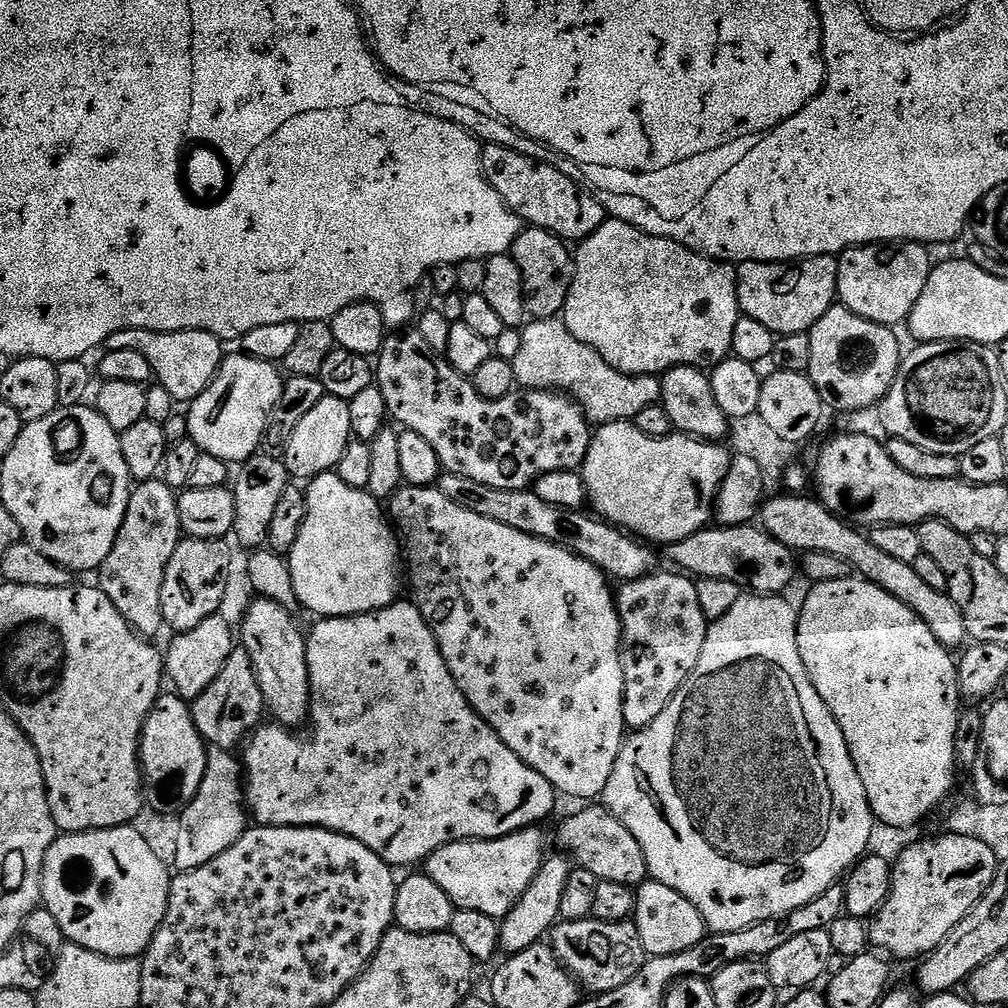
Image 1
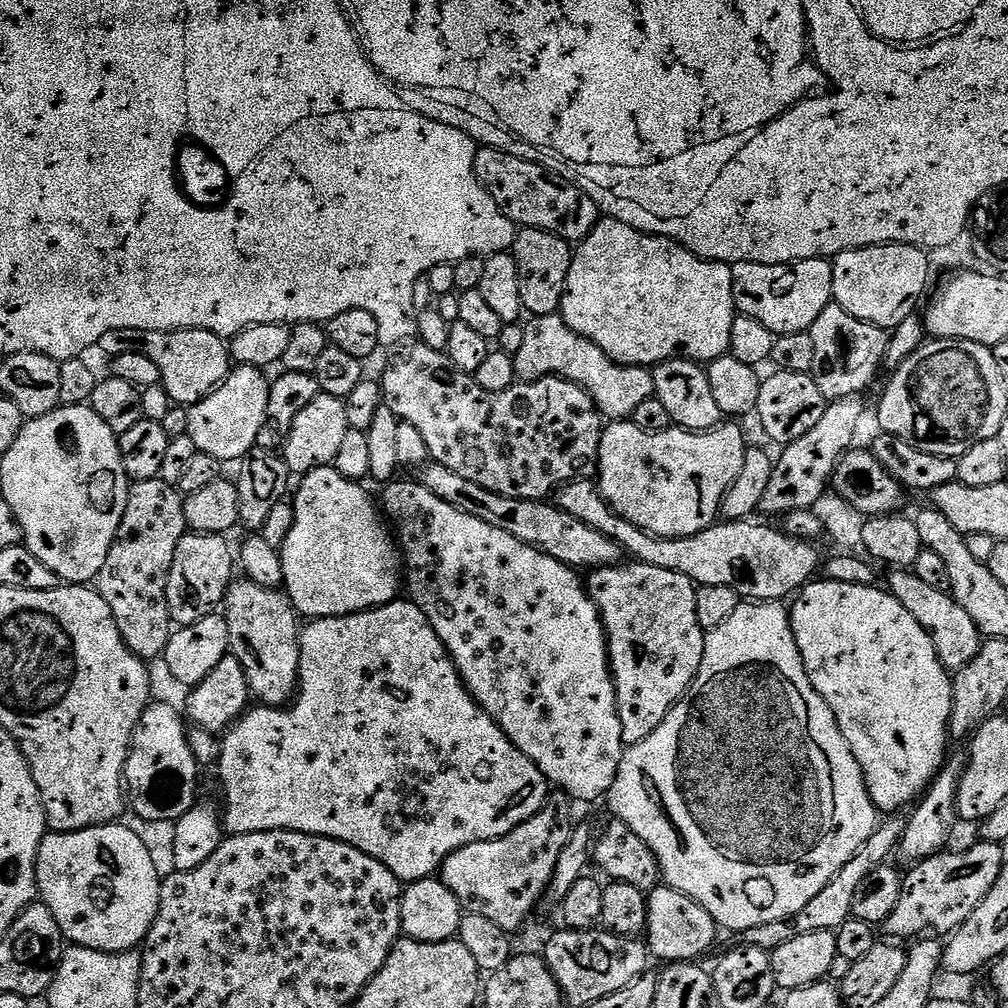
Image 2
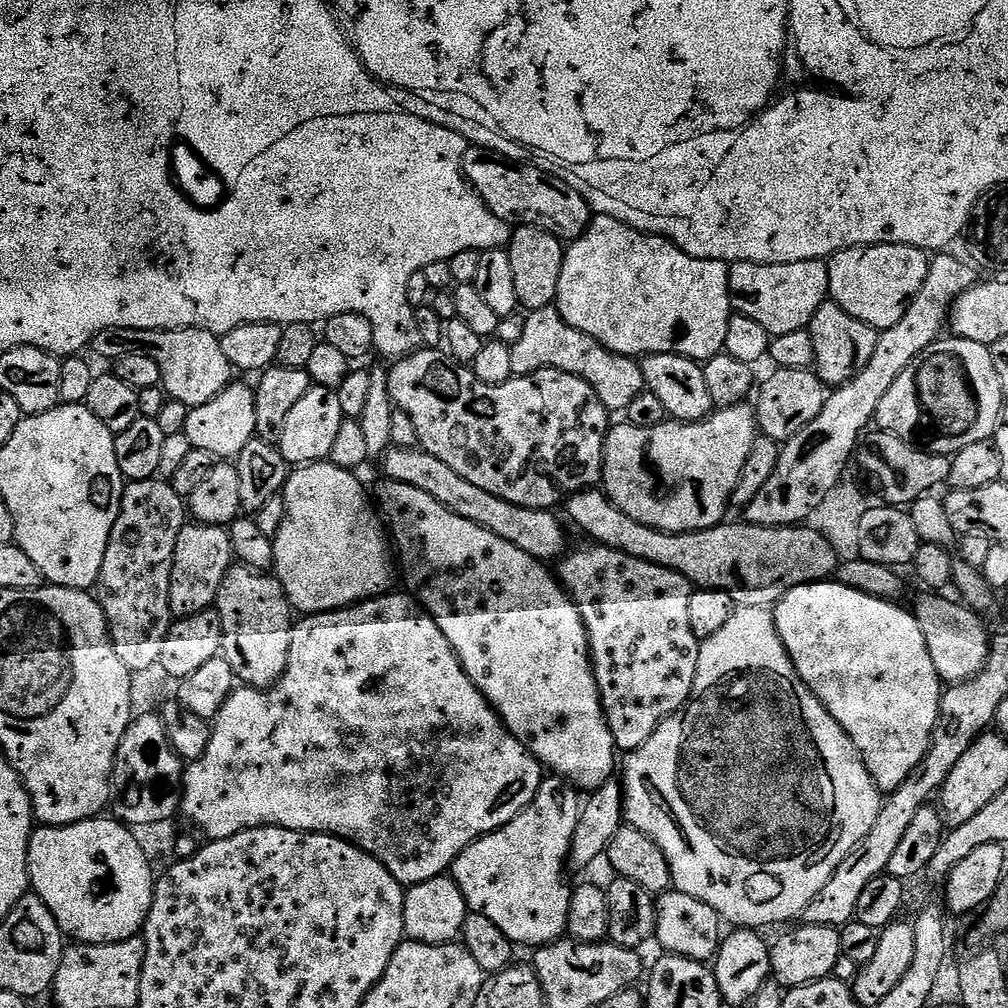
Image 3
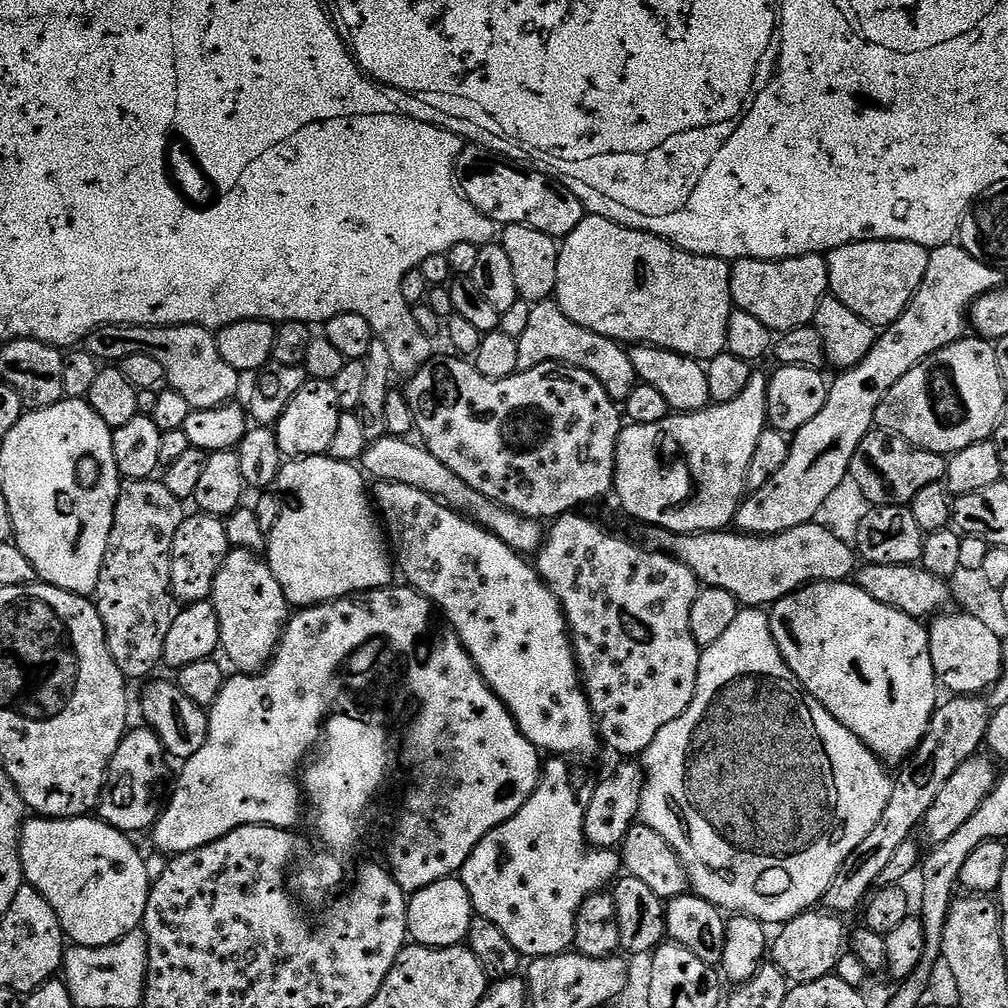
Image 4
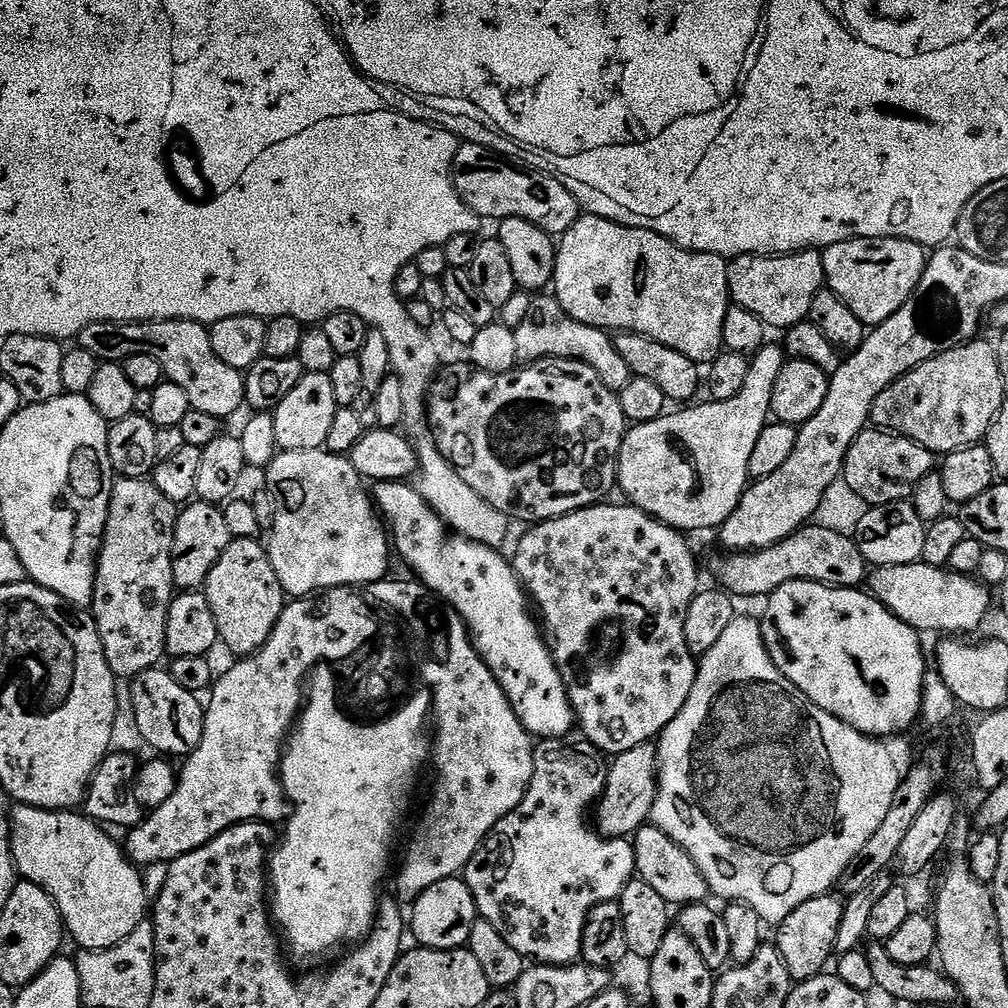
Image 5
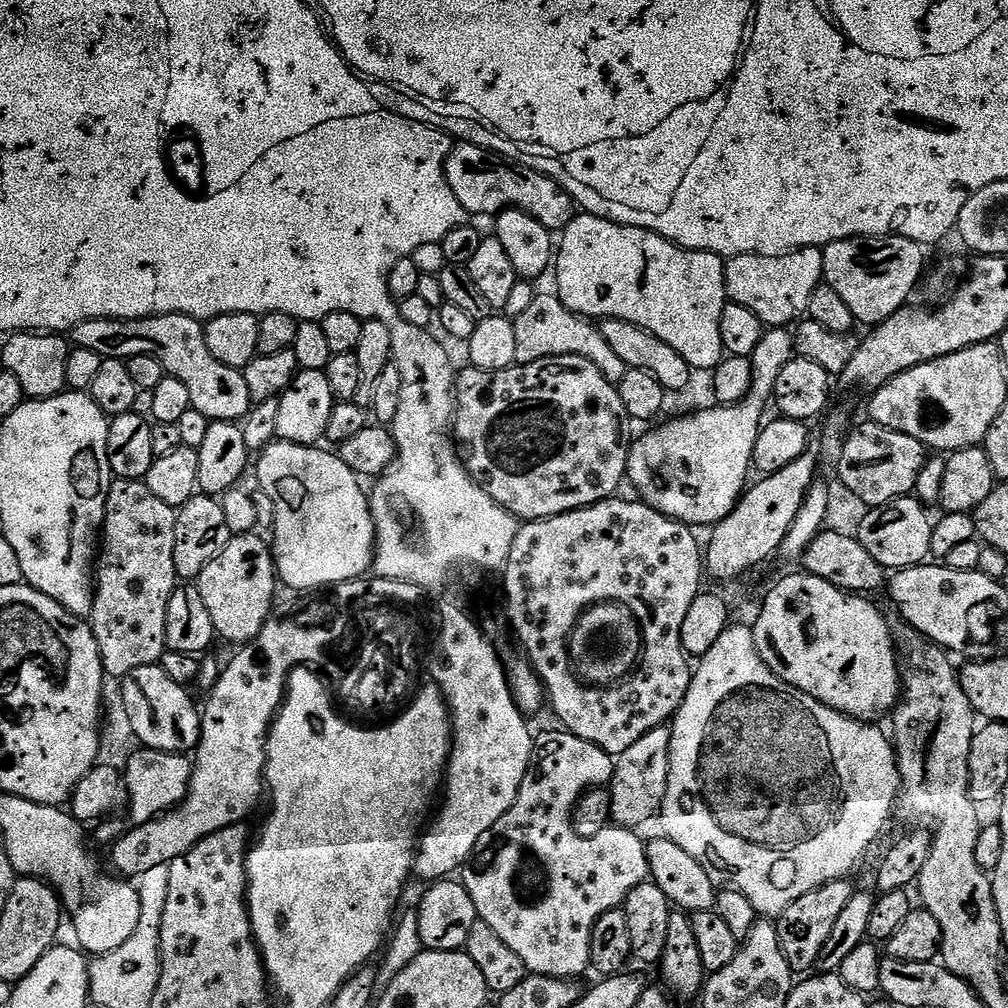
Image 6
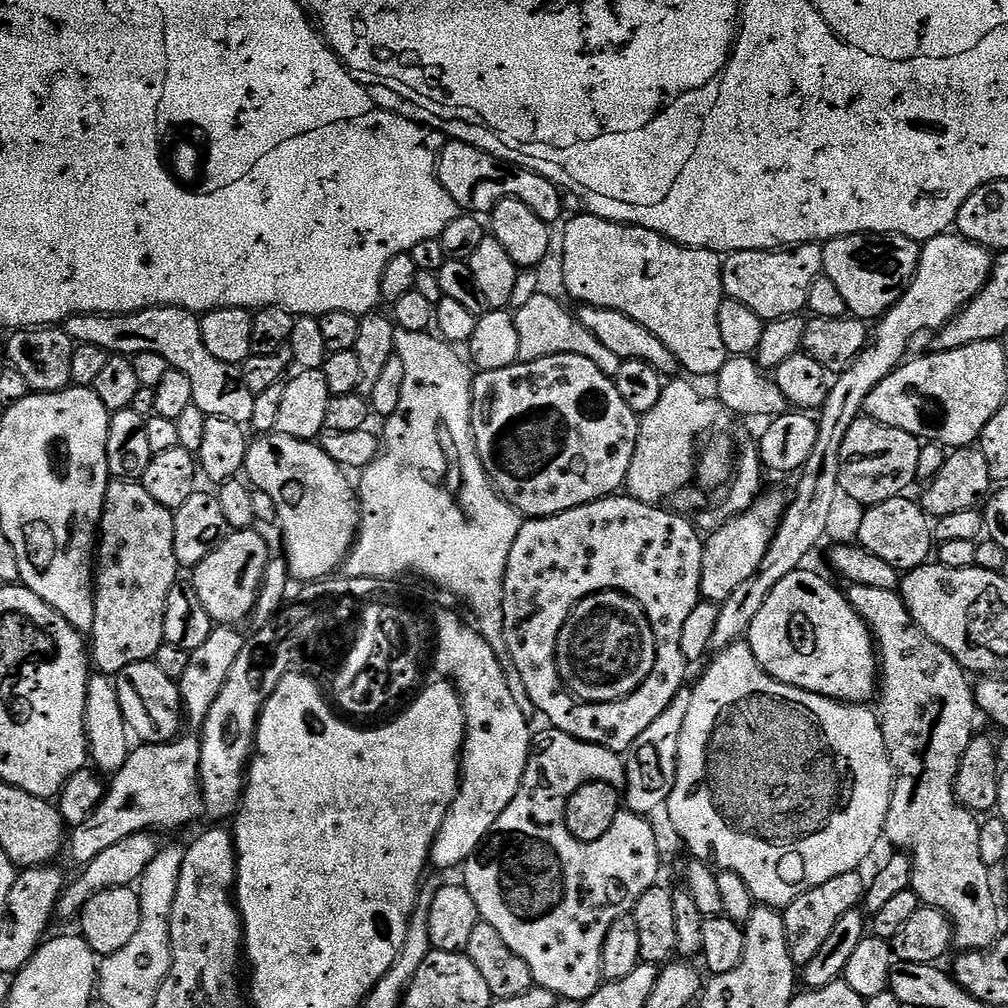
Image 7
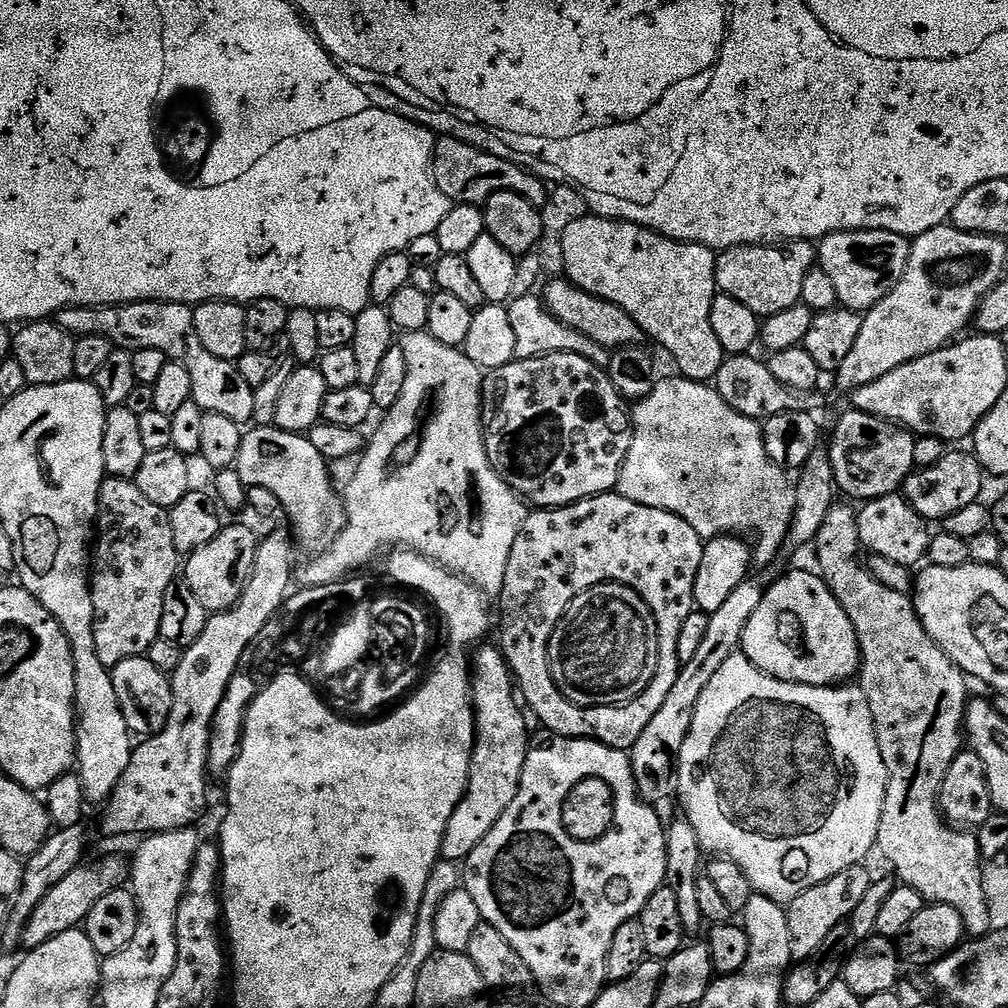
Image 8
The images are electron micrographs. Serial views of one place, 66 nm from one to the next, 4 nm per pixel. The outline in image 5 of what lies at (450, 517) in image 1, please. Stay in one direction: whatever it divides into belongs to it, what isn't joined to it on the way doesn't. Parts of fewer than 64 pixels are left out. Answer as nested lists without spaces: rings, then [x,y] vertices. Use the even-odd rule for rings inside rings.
[[[382,480],[375,485],[376,492],[374,488],[374,503],[390,533],[395,555],[397,552],[404,556],[416,575],[413,577],[467,624],[473,644],[494,678],[498,678],[524,729],[536,738],[567,737],[576,724],[568,688],[509,557],[504,557],[503,551],[453,534],[444,519],[410,485]]]

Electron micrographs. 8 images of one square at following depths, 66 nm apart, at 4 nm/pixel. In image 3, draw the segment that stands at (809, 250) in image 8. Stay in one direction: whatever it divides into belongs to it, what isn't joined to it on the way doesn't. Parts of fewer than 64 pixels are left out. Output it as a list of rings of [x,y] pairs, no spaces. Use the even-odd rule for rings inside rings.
[[[822,260],[806,262],[790,262],[789,264],[759,264],[758,262],[738,262],[728,270],[728,289],[732,295],[732,307],[746,318],[754,318],[762,326],[766,326],[769,336],[791,334],[794,330],[802,330],[811,324],[814,314],[829,299],[828,266]]]

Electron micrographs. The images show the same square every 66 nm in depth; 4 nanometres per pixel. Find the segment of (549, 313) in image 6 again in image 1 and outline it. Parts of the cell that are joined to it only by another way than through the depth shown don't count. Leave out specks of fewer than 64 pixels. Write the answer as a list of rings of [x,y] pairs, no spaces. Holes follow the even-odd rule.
[[[563,319],[532,320],[523,325],[520,337],[522,346],[511,360],[517,385],[524,390],[555,390],[567,394],[580,405],[584,417],[593,425],[613,424],[619,420],[632,422],[642,410],[646,410],[646,406],[660,403],[660,376],[627,376],[614,370],[602,354],[590,350],[586,342],[578,342],[578,338],[566,330]]]

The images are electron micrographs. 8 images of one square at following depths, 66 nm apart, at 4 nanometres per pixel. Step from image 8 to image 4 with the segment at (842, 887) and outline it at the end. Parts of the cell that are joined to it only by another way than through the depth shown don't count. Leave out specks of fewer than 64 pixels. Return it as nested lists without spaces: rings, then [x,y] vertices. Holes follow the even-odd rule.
[[[809,910],[798,914],[793,920],[786,921],[779,929],[780,932],[770,944],[770,960],[782,970],[782,974],[793,985],[806,982],[818,982],[818,978],[826,978],[835,973],[839,958],[846,952],[846,932],[844,936],[844,924],[839,915],[827,910]]]

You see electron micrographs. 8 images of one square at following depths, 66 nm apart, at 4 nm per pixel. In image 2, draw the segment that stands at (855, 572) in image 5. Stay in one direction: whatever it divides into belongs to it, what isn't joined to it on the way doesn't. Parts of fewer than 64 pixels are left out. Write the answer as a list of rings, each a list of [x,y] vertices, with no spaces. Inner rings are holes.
[[[592,478],[572,480],[569,484],[564,484],[556,489],[554,503],[556,507],[566,510],[566,514],[574,514],[574,518],[586,522],[586,526],[591,526],[593,530],[598,530],[602,534],[614,538],[633,561],[658,566],[658,570],[674,570],[678,574],[690,578],[693,584],[697,586],[730,586],[736,590],[741,598],[747,598],[752,602],[783,601],[784,596],[790,595],[789,597],[791,597],[793,594],[799,593],[800,589],[809,583],[822,568],[822,555],[820,556],[815,543],[794,538],[779,527],[776,529],[771,528],[768,524],[752,524],[756,522],[751,519],[717,522],[711,528],[702,530],[698,534],[683,536],[682,538],[655,536],[638,526],[634,526],[634,522],[618,515],[612,509],[608,499],[600,493],[599,483]]]

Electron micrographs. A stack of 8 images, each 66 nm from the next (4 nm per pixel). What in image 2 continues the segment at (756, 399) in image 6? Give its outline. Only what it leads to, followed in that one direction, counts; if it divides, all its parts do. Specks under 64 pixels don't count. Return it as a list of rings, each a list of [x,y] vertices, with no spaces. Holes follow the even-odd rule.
[[[631,422],[609,423],[600,439],[600,493],[618,515],[655,536],[682,538],[711,528],[721,515],[720,507],[726,490],[730,490],[730,486],[734,486],[734,478],[742,474],[746,443],[743,430],[736,424],[739,423],[721,422],[708,432],[688,432],[675,426],[665,432],[647,432],[638,430],[638,426]]]

